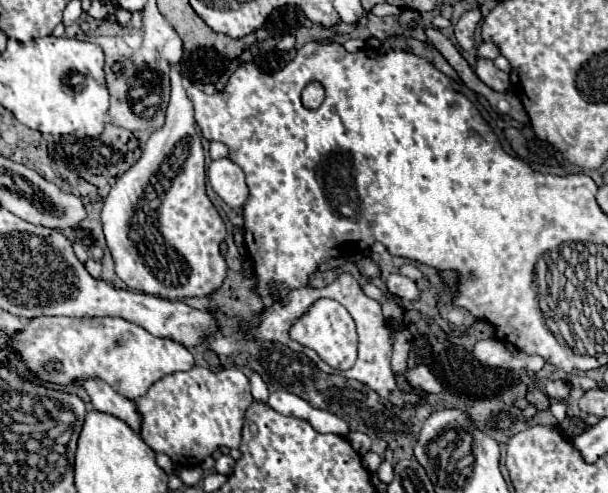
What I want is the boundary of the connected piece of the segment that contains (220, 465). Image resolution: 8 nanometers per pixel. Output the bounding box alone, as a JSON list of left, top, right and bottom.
[215,455,235,475]

